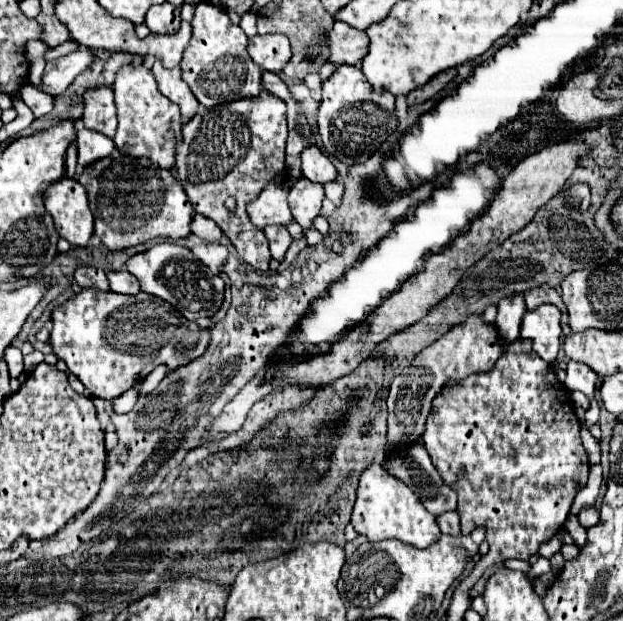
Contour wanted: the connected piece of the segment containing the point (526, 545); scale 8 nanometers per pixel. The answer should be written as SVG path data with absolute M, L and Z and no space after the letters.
M528 340L510 344L486 376L468 376L458 388L442 392L434 400L434 412L430 412L422 440L442 480L458 494L462 534L470 534L478 526L486 528L490 552L476 564L482 572L508 558L528 560L542 542L558 534L570 514L576 492L586 486L590 472L574 402L558 382L552 366L534 356Z

